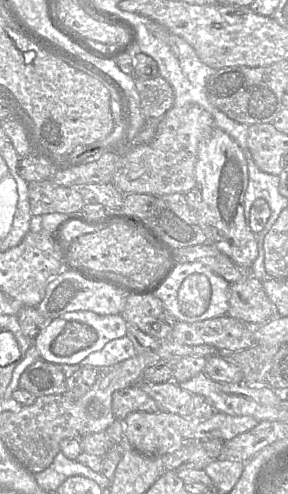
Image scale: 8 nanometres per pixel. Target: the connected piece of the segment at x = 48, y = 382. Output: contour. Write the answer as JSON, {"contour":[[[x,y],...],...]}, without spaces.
{"contour":[[[41,358],[31,364],[19,379],[18,388],[35,397],[60,395],[66,390],[67,377],[55,364]]]}

